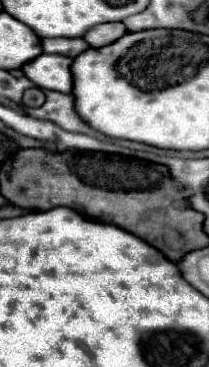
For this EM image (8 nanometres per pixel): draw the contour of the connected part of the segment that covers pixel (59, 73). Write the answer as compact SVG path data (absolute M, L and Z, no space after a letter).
M39 55L37 59L23 65L23 73L41 89L53 89L61 93L71 93L73 75L71 75L73 59L67 55Z

